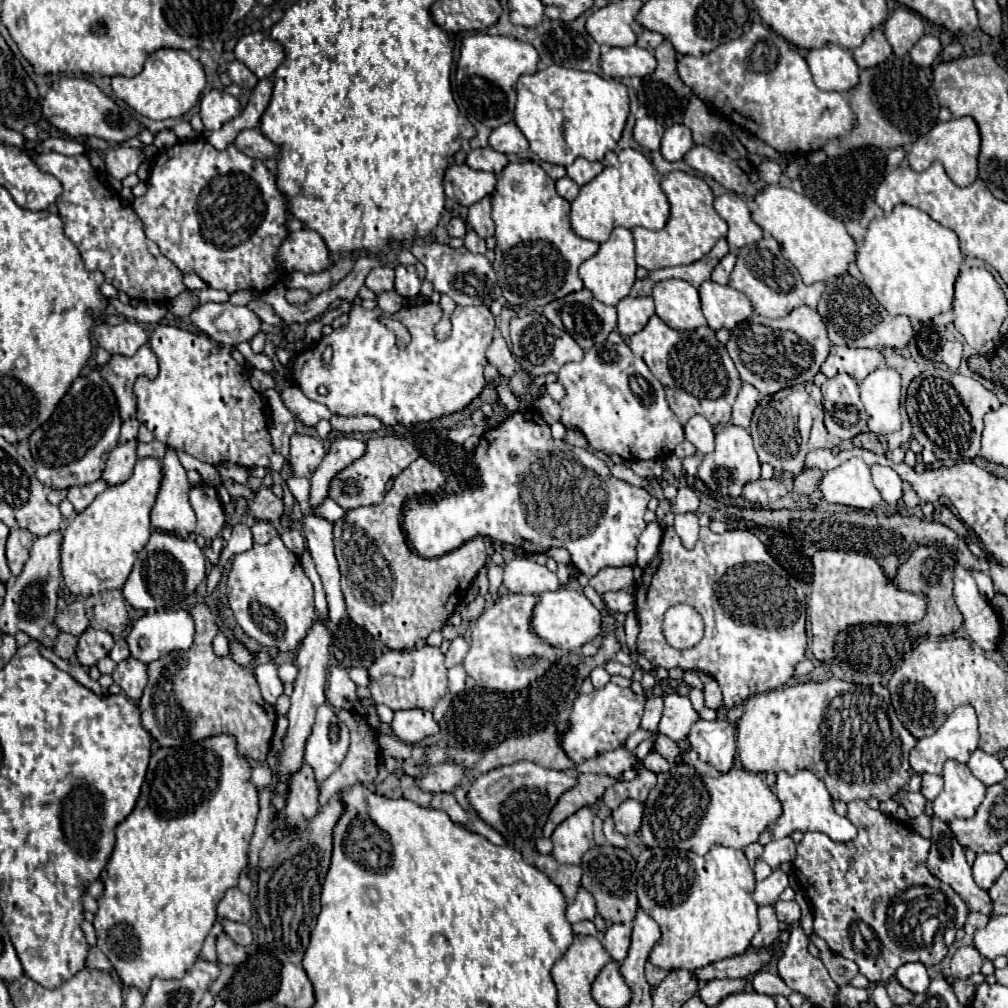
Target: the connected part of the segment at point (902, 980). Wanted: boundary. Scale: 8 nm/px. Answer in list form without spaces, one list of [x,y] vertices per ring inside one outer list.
[[[921,962],[915,964],[903,964],[897,972],[895,978],[899,984],[903,984],[907,990],[911,992],[923,992],[929,986],[929,976],[927,976],[927,968]]]

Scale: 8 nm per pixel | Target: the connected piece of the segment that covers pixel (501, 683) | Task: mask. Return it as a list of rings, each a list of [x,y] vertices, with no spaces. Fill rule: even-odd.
[[[503,594],[475,620],[471,628],[471,648],[463,660],[463,666],[467,674],[473,676],[483,688],[503,692],[523,690],[531,684],[531,680],[539,678],[551,662],[555,662],[555,648],[531,634],[529,624],[535,602],[537,598],[533,594]]]

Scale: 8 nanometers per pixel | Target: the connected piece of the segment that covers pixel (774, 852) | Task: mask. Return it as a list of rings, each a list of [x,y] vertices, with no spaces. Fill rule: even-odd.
[[[787,836],[783,840],[771,840],[761,854],[761,860],[765,860],[771,868],[779,868],[783,862],[795,860],[795,842]]]

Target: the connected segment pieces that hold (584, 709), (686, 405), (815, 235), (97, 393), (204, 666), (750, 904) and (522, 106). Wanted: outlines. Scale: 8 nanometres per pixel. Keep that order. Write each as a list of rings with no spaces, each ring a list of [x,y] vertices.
[[[607,682],[593,694],[579,694],[569,714],[569,726],[561,734],[561,748],[575,762],[575,766],[583,764],[589,758],[595,758],[601,752],[615,750],[623,746],[627,736],[639,728],[643,708],[645,696],[633,694],[631,688],[621,688],[613,682]]]
[[[651,316],[641,332],[629,336],[629,348],[635,356],[645,356],[645,364],[663,384],[669,406],[681,424],[685,424],[691,414],[705,416],[713,426],[731,420],[731,408],[741,390],[741,378],[725,346],[715,338],[715,332],[709,326],[691,332],[677,332],[659,316]]]
[[[767,184],[755,194],[757,208],[751,212],[753,222],[769,232],[781,246],[783,256],[799,270],[805,284],[829,280],[847,272],[849,262],[855,260],[857,244],[847,234],[845,224],[827,212],[819,210],[807,196],[785,186]]]
[[[93,368],[71,384],[51,418],[29,436],[35,478],[57,490],[69,490],[71,486],[99,480],[109,452],[119,444],[119,428],[121,418],[113,390],[109,382],[101,378],[99,370]]]
[[[195,604],[191,614],[197,630],[191,650],[169,654],[167,658],[159,658],[147,666],[149,682],[137,702],[141,710],[141,724],[159,742],[159,746],[181,746],[183,742],[229,734],[237,740],[239,756],[265,762],[277,714],[259,692],[255,666],[271,662],[271,656],[267,652],[259,652],[249,666],[235,664],[231,656],[215,656],[211,640],[221,630],[217,612],[205,604]]]
[[[713,846],[705,856],[697,856],[693,852],[675,848],[645,848],[637,858],[637,896],[641,910],[661,928],[661,940],[653,946],[649,962],[669,972],[679,968],[693,972],[711,962],[743,954],[759,930],[757,904],[751,898],[753,888],[755,874],[743,850]]]
[[[547,66],[517,80],[517,104],[513,120],[525,134],[531,152],[551,164],[569,166],[575,158],[603,160],[621,138],[629,116],[629,96],[625,84],[593,72]]]

